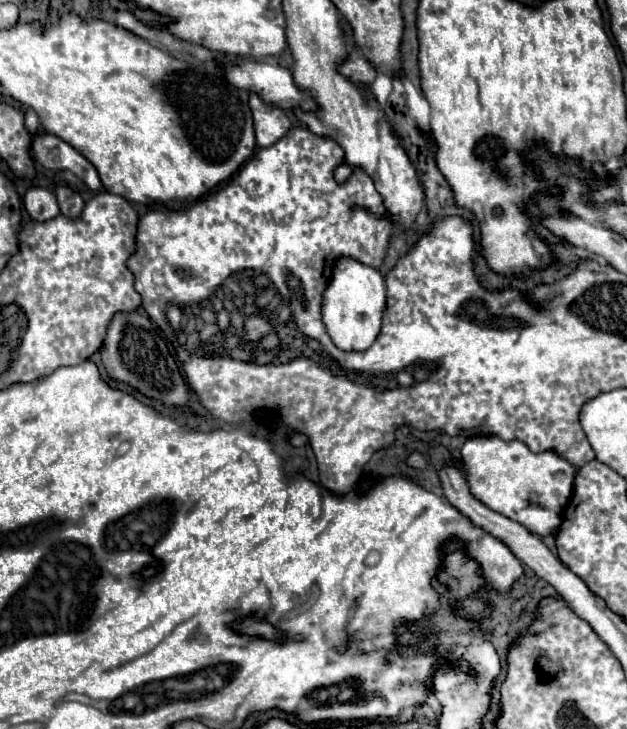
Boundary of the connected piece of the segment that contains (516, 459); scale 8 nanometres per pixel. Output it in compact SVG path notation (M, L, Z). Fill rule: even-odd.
M474 437L462 447L462 467L470 493L492 511L518 521L536 535L556 533L560 511L566 505L576 469L552 451L532 453L522 441L502 441L500 437Z

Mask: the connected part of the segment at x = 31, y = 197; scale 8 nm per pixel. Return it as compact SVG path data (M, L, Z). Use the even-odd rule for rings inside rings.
M42 187L28 189L28 193L24 195L24 207L34 221L48 221L60 215L56 195L50 189L42 189Z

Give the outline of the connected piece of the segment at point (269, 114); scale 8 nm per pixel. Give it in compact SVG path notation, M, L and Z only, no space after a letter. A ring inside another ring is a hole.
M250 93L250 109L254 115L254 131L258 147L270 147L288 133L290 119L280 107L264 103L256 93Z

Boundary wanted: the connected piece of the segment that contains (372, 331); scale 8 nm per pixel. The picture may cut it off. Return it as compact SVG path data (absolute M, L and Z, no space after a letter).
M340 257L328 287L322 293L322 317L328 335L342 351L364 351L380 333L382 311L386 303L386 285L382 275L356 259Z

